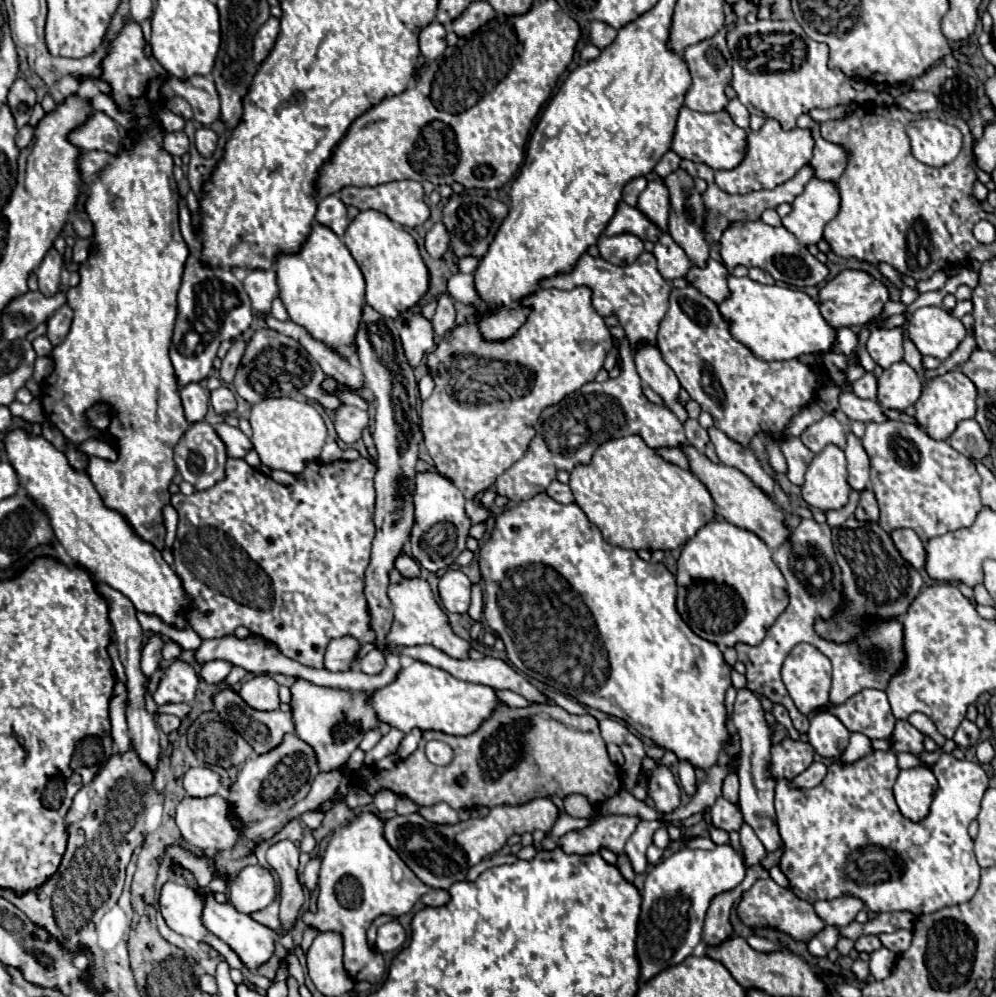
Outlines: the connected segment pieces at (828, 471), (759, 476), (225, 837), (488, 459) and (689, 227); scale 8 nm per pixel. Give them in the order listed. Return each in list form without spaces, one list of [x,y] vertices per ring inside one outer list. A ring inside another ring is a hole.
[[[827,445],[817,453],[807,467],[805,483],[801,485],[803,499],[821,511],[839,509],[847,503],[851,487],[847,485],[845,453],[837,445]]]
[[[709,427],[709,437],[711,443],[715,445],[717,457],[723,465],[731,465],[735,469],[739,469],[741,473],[745,473],[753,483],[757,483],[757,487],[761,487],[767,495],[773,497],[773,479],[771,475],[761,467],[759,459],[755,457],[751,447],[745,447],[733,439],[729,439],[721,429],[717,427]]]
[[[221,795],[205,797],[205,799],[195,799],[195,797],[185,797],[177,805],[177,827],[183,835],[183,839],[197,849],[213,849],[213,851],[225,851],[233,847],[233,843],[239,837],[239,827],[237,823],[227,819],[227,809],[229,805]]]
[[[575,287],[571,291],[541,289],[529,299],[529,303],[533,303],[533,313],[513,339],[505,343],[485,343],[485,339],[477,335],[473,319],[467,319],[443,339],[435,353],[429,355],[427,365],[435,377],[435,389],[433,395],[423,401],[421,431],[425,447],[435,461],[435,469],[449,477],[467,499],[465,507],[471,525],[487,519],[483,509],[473,509],[475,495],[487,491],[503,471],[525,455],[527,445],[533,439],[533,425],[541,411],[581,389],[585,383],[595,381],[597,373],[603,369],[605,357],[613,349],[613,337],[603,317],[591,305],[591,297],[593,293],[589,287]]]
[[[677,169],[669,177],[665,177],[665,183],[671,193],[671,213],[669,213],[669,235],[673,241],[687,253],[691,265],[705,267],[709,261],[709,245],[705,243],[705,237],[701,235],[701,223],[703,223],[703,203],[701,195],[695,191],[693,179],[685,175],[685,171]]]

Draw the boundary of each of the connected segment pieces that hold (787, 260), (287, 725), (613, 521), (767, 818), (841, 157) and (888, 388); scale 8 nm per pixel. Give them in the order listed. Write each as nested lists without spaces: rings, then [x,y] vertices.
[[[763,221],[733,223],[733,227],[729,227],[729,231],[725,231],[725,235],[721,237],[721,257],[729,271],[735,269],[737,265],[745,265],[747,269],[759,267],[767,271],[775,281],[799,289],[809,285],[819,285],[829,275],[829,267],[821,263],[817,257],[813,257],[807,251],[807,247],[799,245],[793,233],[789,233],[785,227],[771,227]]]
[[[221,689],[213,697],[213,701],[215,701],[215,711],[239,731],[239,735],[253,747],[253,751],[257,755],[263,755],[275,747],[279,747],[285,733],[295,733],[295,723],[293,723],[291,711],[289,713],[285,713],[281,709],[277,709],[277,711],[253,711],[233,689]]]
[[[639,435],[609,439],[601,443],[593,453],[591,463],[575,465],[575,469],[571,471],[569,487],[575,495],[575,503],[601,531],[603,539],[609,545],[617,545],[623,549],[671,551],[683,547],[715,515],[715,503],[705,485],[691,471],[665,461],[655,449],[647,447]]]
[[[749,689],[737,691],[737,701],[733,707],[733,723],[741,737],[741,759],[739,759],[739,771],[737,771],[741,811],[743,811],[745,823],[753,831],[759,831],[759,841],[763,843],[763,847],[769,853],[775,853],[777,849],[783,847],[783,839],[775,825],[775,783],[769,783],[769,779],[765,779],[765,763],[769,763],[769,729],[763,717],[763,707]]]
[[[801,115],[797,119],[797,127],[807,127],[813,129],[813,137],[815,137],[815,149],[813,149],[813,157],[809,161],[809,165],[815,171],[815,177],[821,181],[831,181],[835,183],[847,163],[847,155],[843,147],[837,147],[825,139],[821,139],[819,133],[819,125],[809,117],[809,115]]]
[[[899,361],[893,367],[881,371],[877,381],[879,381],[877,401],[885,409],[903,411],[909,405],[915,405],[915,401],[921,397],[923,391],[923,379],[905,361]]]

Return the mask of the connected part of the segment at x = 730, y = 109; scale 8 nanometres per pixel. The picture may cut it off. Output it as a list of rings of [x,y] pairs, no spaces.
[[[737,97],[729,101],[729,105],[725,107],[725,111],[731,115],[731,119],[735,121],[735,125],[739,125],[741,129],[749,129],[749,111],[747,111],[747,107]]]

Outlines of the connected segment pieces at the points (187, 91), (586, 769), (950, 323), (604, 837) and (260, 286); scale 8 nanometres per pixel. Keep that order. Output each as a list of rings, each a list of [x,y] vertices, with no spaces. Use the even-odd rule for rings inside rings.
[[[193,75],[189,79],[177,79],[169,77],[165,81],[165,87],[161,87],[161,95],[173,97],[181,95],[189,101],[193,107],[195,119],[203,125],[211,125],[219,117],[219,95],[215,89],[215,83],[207,77]]]
[[[499,703],[489,719],[481,723],[481,727],[467,735],[467,737],[453,737],[439,731],[425,731],[423,741],[419,743],[417,751],[409,755],[407,759],[399,761],[391,771],[375,771],[365,769],[363,775],[357,777],[367,785],[369,793],[379,791],[381,787],[389,787],[393,793],[409,797],[417,805],[433,805],[433,803],[447,803],[453,809],[471,809],[471,807],[497,807],[497,805],[517,805],[525,803],[529,799],[537,797],[565,797],[569,793],[581,793],[589,797],[593,805],[603,803],[605,799],[613,797],[621,789],[621,771],[619,767],[609,759],[605,741],[599,733],[599,723],[589,713],[585,715],[571,715],[565,709],[553,705],[553,703],[531,703],[523,709],[509,707],[505,703]],[[431,739],[445,741],[451,745],[455,757],[449,765],[439,767],[427,761],[425,757],[425,743]],[[459,775],[465,775],[465,783],[461,785],[457,779]]]
[[[921,307],[909,317],[907,335],[921,355],[947,359],[965,337],[963,323],[941,307]]]
[[[625,815],[599,817],[599,821],[595,821],[593,825],[581,831],[569,831],[565,837],[561,837],[561,849],[569,855],[597,853],[601,847],[607,847],[613,853],[621,853],[625,841],[635,831],[637,823],[639,823],[637,817],[625,817]]]
[[[249,271],[245,277],[245,291],[251,297],[251,305],[257,313],[271,313],[271,303],[279,295],[275,271]]]

